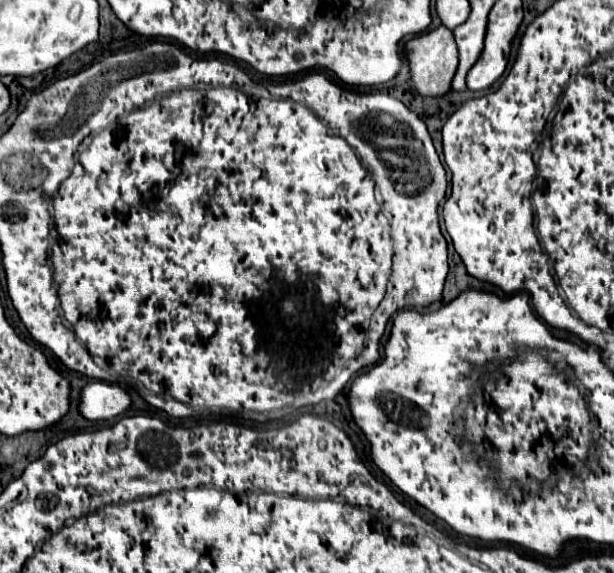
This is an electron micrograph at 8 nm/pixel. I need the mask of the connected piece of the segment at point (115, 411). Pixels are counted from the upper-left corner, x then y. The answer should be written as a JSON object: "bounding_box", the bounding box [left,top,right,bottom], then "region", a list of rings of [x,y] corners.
{"bounding_box":[78,382,130,420],"region":[[[88,382],[80,390],[78,412],[86,420],[110,420],[130,406],[130,396],[116,384]]]}

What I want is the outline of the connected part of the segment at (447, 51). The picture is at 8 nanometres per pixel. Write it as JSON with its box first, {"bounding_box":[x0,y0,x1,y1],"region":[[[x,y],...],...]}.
{"bounding_box":[404,26,458,96],"region":[[[438,26],[426,34],[410,38],[404,44],[404,56],[410,66],[410,78],[420,96],[442,96],[450,90],[450,82],[458,66],[458,50],[452,32],[446,26]]]}

